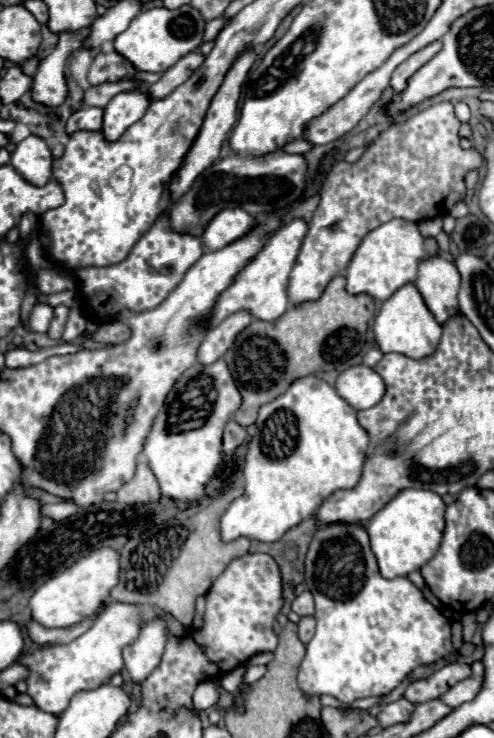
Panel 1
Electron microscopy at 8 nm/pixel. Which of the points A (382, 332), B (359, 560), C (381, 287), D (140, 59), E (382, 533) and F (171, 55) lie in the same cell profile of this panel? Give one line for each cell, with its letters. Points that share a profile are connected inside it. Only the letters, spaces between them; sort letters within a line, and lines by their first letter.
A
B
C
D F
E

